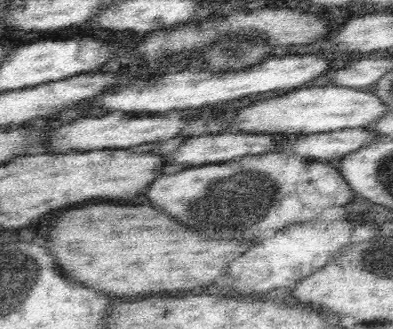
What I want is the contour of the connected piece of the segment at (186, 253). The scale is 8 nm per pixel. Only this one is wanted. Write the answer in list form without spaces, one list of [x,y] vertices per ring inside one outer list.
[[[85,205],[65,211],[49,233],[57,263],[87,287],[117,297],[169,293],[205,287],[225,275],[229,263],[249,251],[253,241],[211,239],[173,221],[165,211],[135,205]]]

